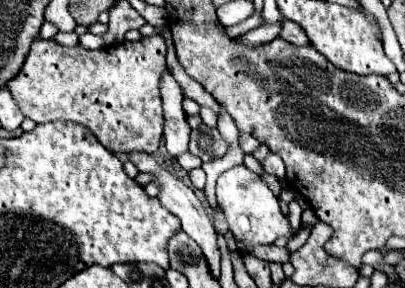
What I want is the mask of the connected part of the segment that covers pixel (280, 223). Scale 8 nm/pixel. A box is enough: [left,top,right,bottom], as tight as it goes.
[217,164,297,246]

